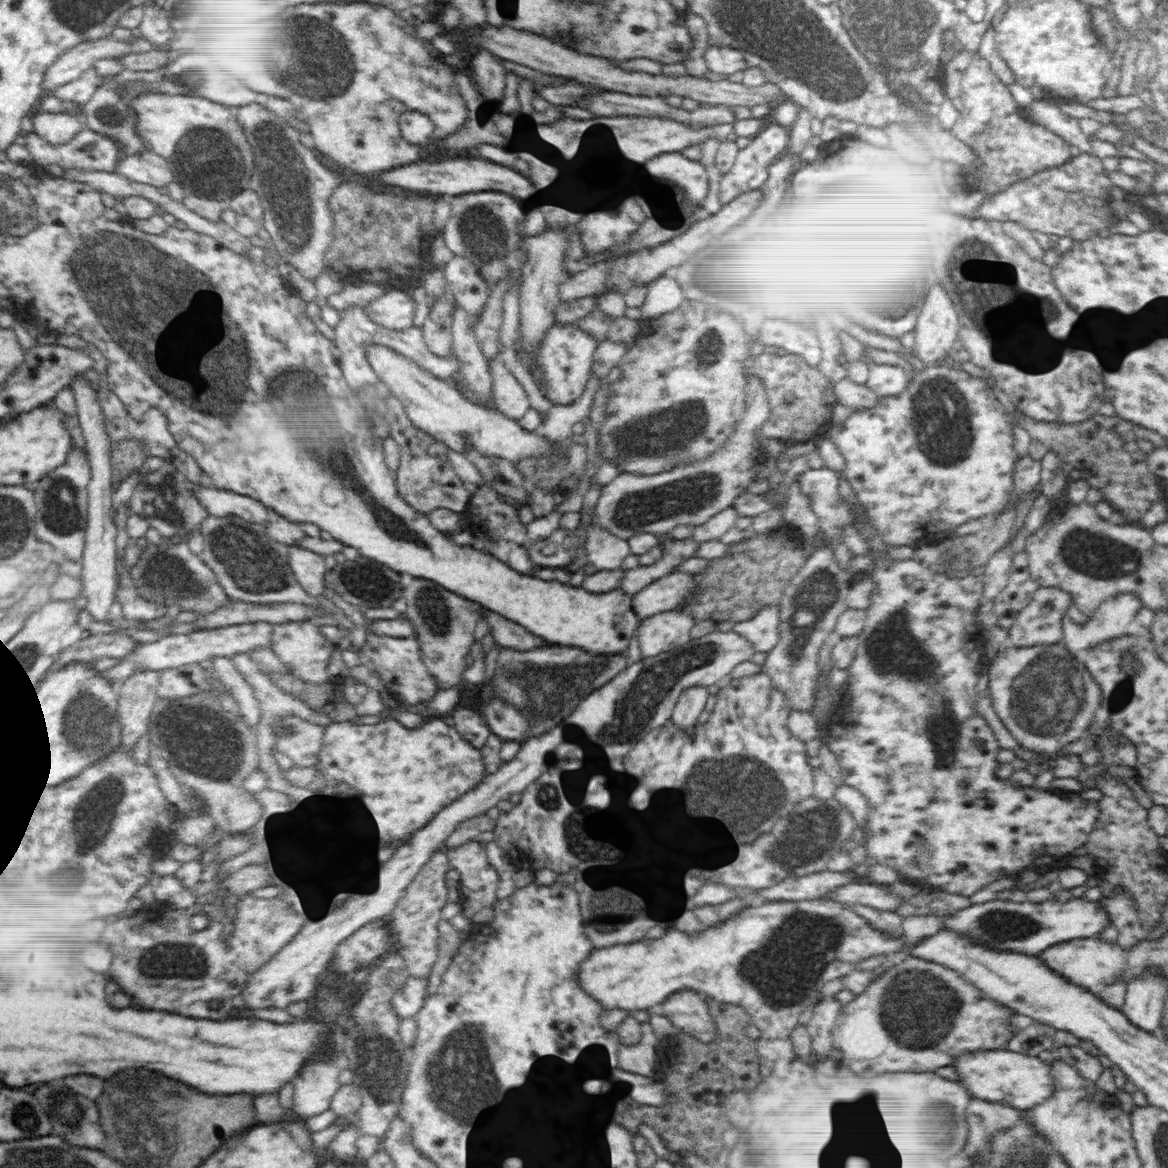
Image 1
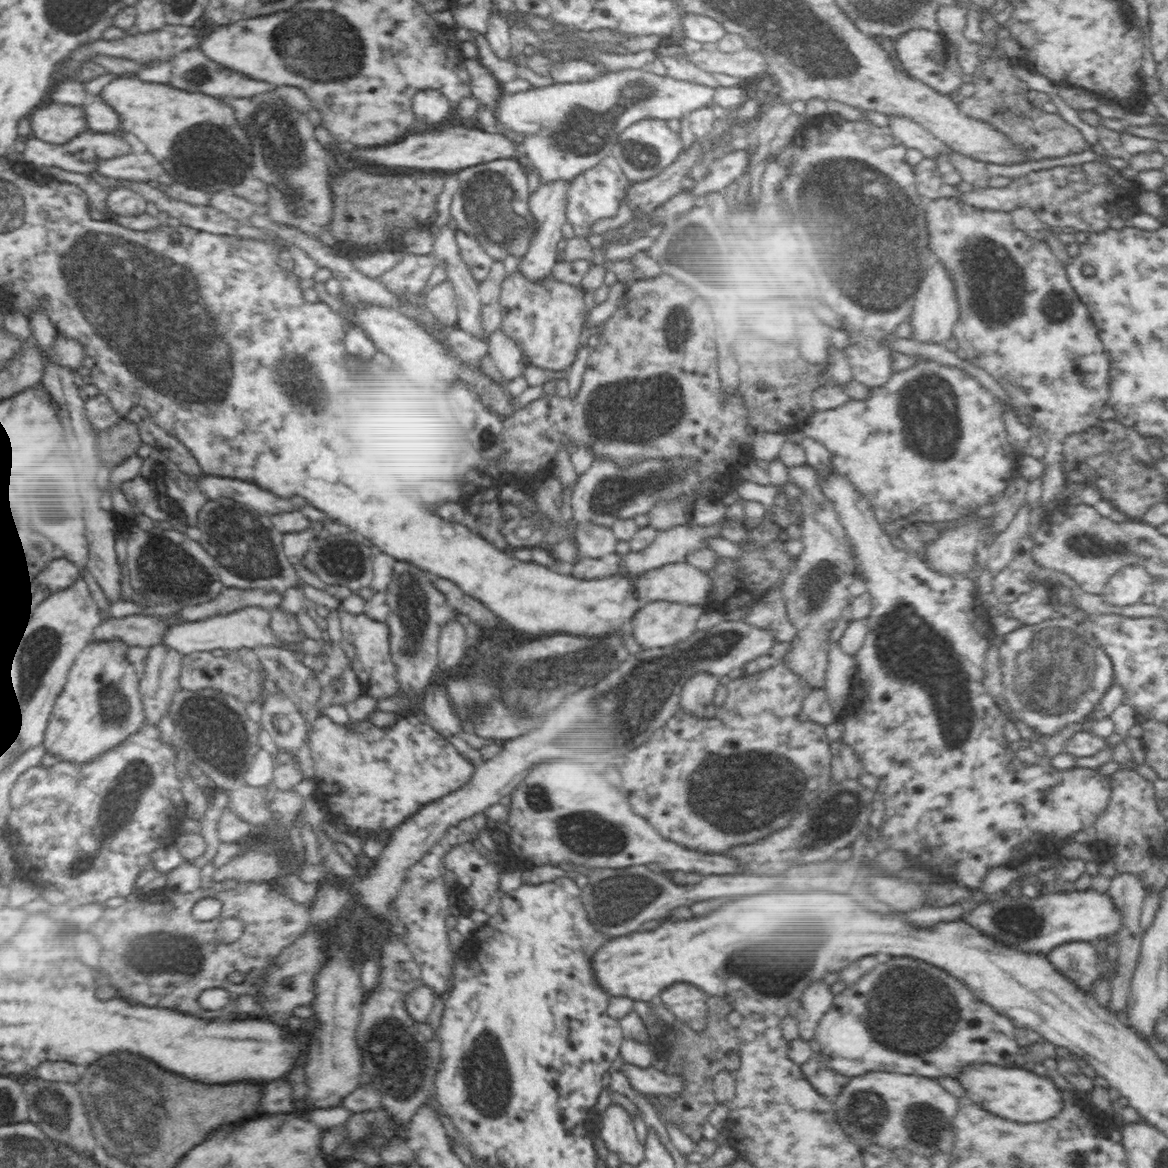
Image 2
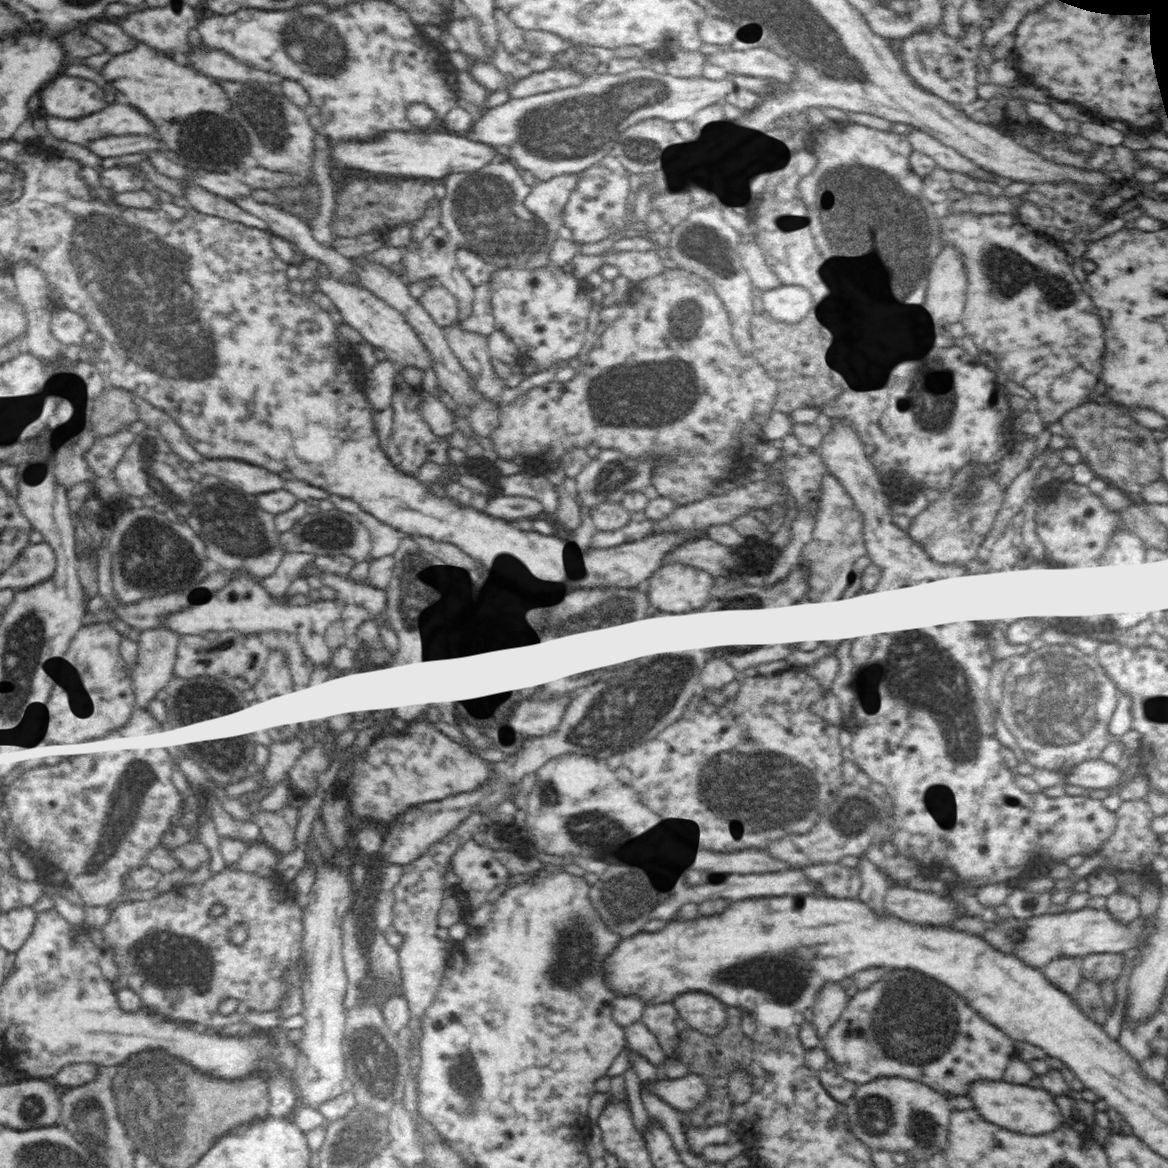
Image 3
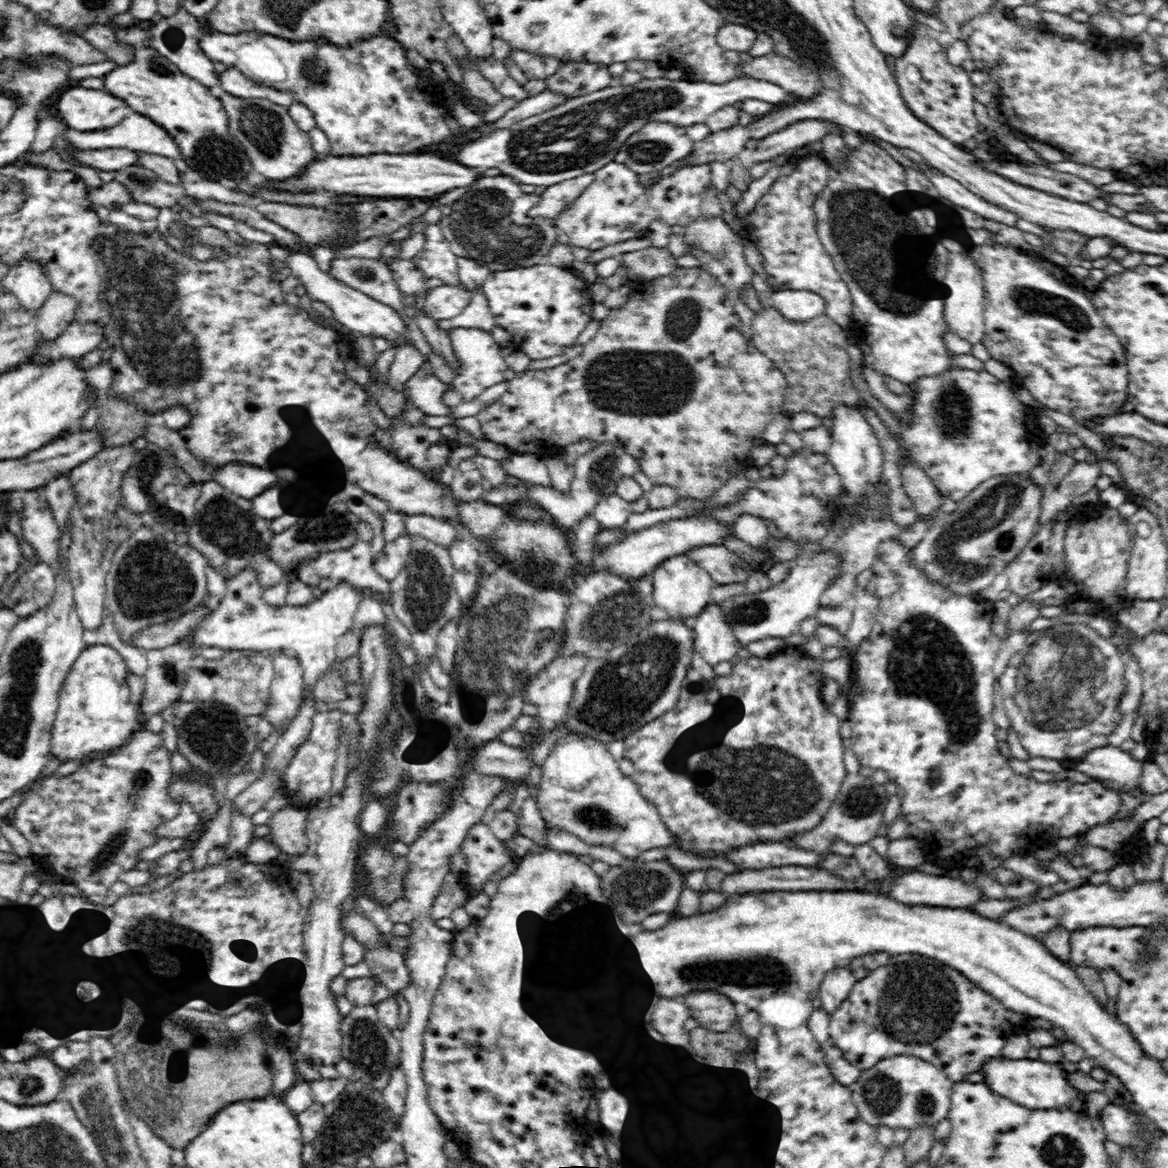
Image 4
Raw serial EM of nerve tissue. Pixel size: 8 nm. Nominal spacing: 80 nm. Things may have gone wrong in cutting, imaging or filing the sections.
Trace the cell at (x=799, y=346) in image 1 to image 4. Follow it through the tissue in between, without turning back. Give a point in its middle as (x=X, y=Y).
(x=797, y=306)

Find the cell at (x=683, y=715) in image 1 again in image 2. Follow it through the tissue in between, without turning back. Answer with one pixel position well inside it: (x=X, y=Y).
(x=698, y=693)

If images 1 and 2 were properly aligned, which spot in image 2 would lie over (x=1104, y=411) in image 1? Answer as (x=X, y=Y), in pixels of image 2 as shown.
(x=1106, y=417)

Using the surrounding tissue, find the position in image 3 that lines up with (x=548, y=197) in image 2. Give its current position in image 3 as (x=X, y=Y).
(x=545, y=202)

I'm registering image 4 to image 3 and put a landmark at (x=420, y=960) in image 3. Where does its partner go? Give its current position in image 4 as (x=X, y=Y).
(x=420, y=952)

